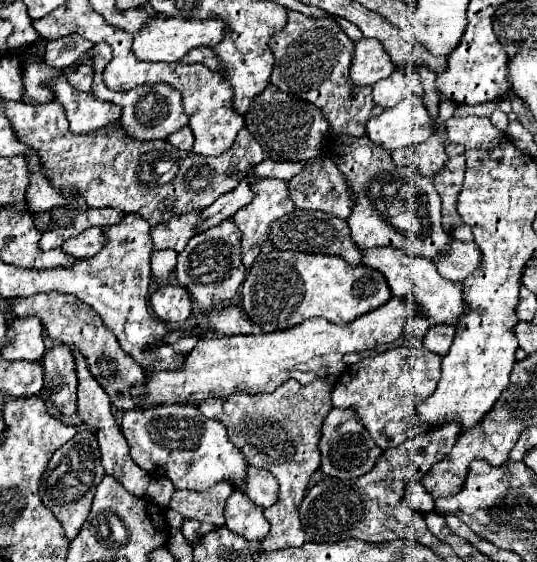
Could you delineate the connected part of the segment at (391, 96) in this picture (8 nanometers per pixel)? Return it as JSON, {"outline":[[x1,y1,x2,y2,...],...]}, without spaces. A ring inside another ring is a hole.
{"outline":[[394,70,388,78,374,84,372,96,382,108,392,108,408,96,422,96,422,82,416,74]]}

